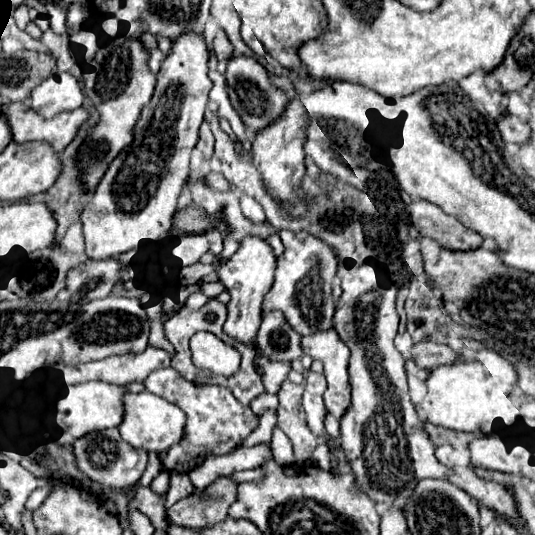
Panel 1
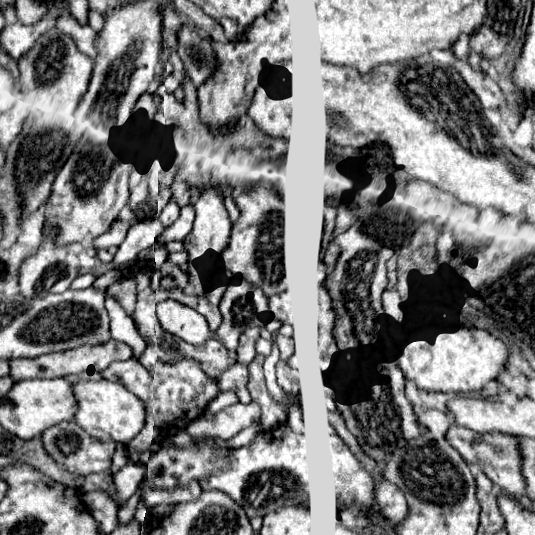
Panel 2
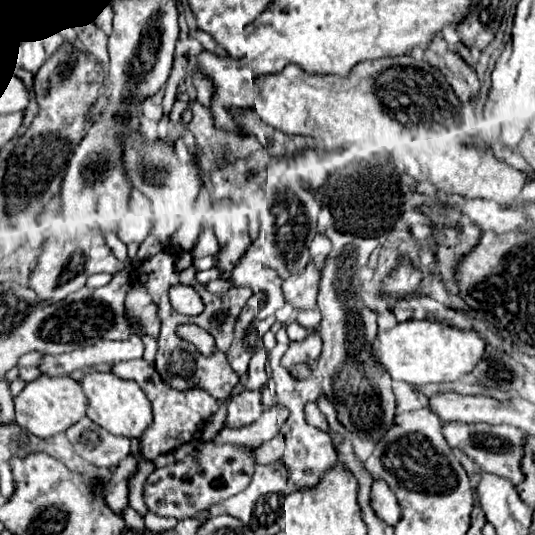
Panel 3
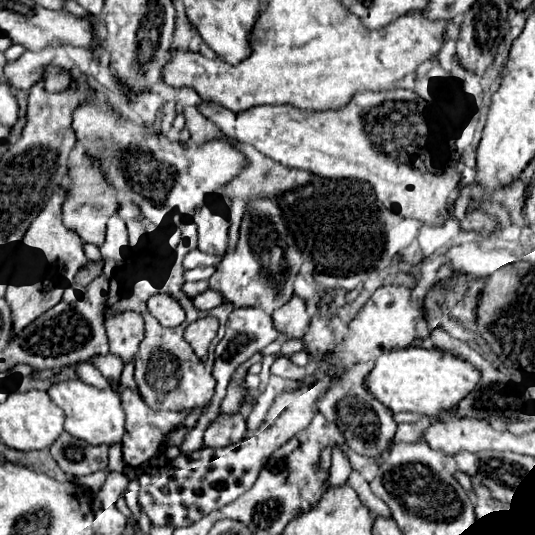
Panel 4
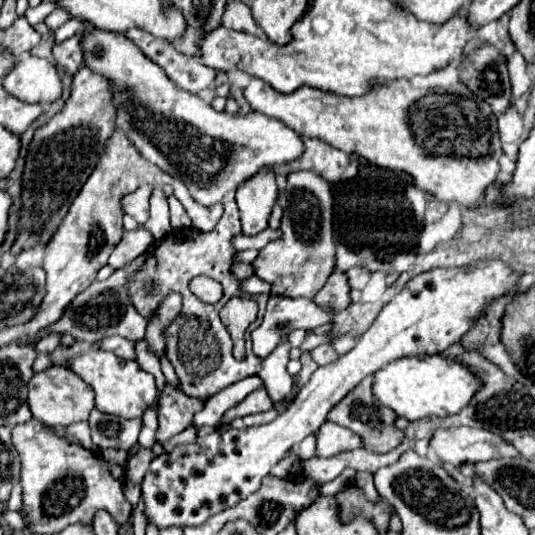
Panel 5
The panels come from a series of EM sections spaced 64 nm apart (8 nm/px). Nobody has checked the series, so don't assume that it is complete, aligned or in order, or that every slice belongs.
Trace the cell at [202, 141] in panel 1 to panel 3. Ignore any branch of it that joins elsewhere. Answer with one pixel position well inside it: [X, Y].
[152, 108]

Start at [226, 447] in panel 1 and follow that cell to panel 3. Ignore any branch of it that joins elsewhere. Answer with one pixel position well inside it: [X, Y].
[177, 416]

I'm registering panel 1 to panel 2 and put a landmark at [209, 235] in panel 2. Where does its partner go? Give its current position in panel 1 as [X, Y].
[254, 268]

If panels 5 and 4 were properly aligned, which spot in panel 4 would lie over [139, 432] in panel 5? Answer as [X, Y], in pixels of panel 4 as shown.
[108, 453]

